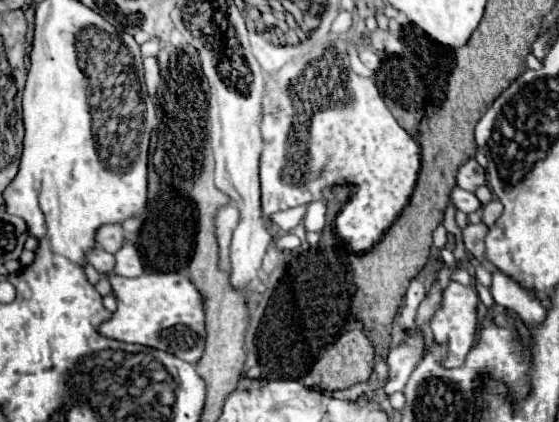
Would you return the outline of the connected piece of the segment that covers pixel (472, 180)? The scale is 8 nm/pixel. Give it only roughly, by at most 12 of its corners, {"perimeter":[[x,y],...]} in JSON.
{"perimeter":[[471,158],[457,172],[457,186],[475,192],[485,170]]}

